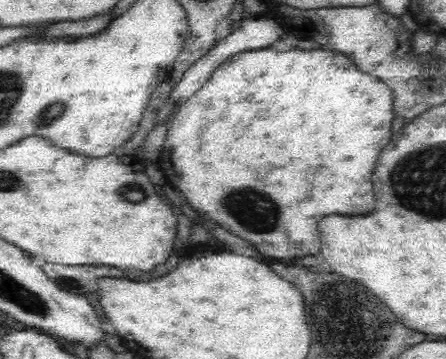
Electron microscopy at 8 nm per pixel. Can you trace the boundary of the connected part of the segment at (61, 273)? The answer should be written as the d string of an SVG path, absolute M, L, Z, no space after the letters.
M46 263L42 269L46 271L48 279L52 279L60 289L78 296L98 291L100 277L120 277L120 269L116 267L64 267Z

